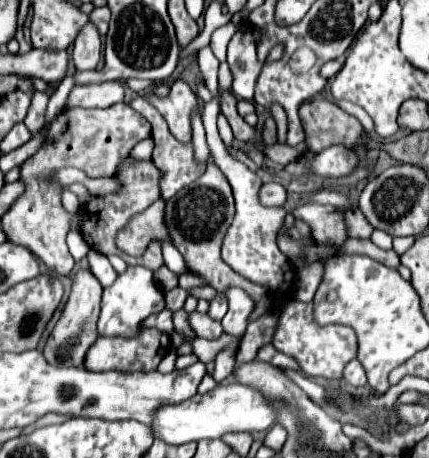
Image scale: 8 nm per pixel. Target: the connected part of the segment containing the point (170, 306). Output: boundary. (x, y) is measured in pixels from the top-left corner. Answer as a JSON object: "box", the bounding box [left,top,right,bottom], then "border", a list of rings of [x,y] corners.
{"box":[165,288,187,312],"border":[[[173,288],[173,290],[165,292],[165,302],[167,302],[167,310],[175,312],[175,310],[183,308],[183,304],[185,304],[185,298],[187,298],[187,290],[183,290],[183,288]]]}

